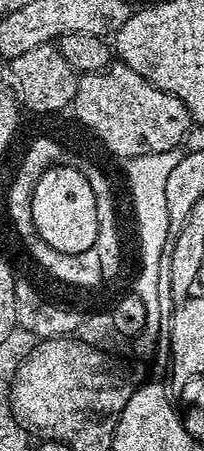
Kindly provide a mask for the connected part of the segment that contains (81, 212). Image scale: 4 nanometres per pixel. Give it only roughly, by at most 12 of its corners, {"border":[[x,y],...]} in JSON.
{"border":[[50,166],[34,187],[46,245],[83,253],[98,234],[79,166]]}

